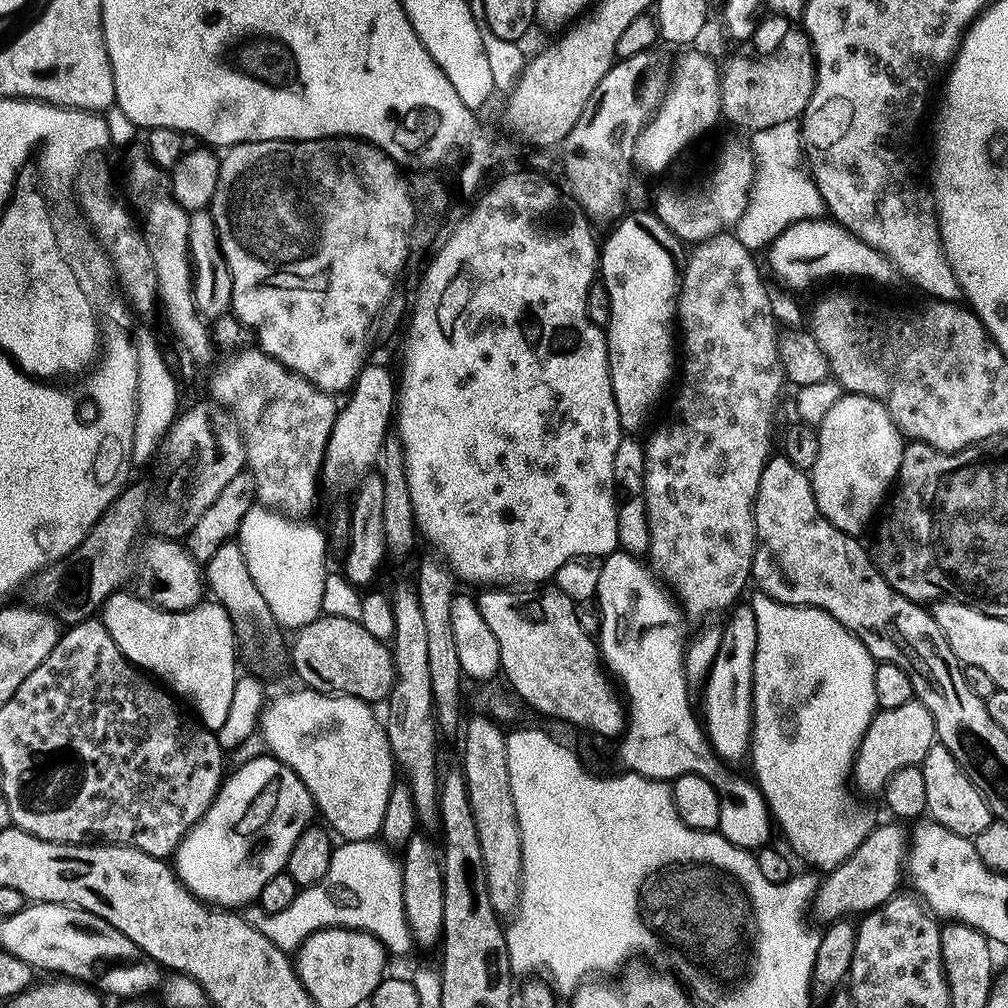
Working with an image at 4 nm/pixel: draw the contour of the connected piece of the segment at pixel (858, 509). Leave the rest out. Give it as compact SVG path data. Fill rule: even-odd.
M851 394L841 395L840 400L834 402L834 406L830 407L830 412L826 414L825 420L819 424L818 431L820 441L818 442L817 462L810 469L814 498L818 502L818 506L822 510L824 517L826 517L834 526L838 526L838 530L842 530L849 534L860 534L860 531L867 526L868 519L870 519L872 515L874 515L873 517L877 515L876 507L878 507L880 503L882 503L881 505L885 503L886 497L889 495L896 477L900 474L900 463L902 462L902 454L904 453L904 446L906 443L905 437L902 435L900 429L897 428L895 422L890 418L888 407L885 406L882 401L875 400L869 396L854 396Z

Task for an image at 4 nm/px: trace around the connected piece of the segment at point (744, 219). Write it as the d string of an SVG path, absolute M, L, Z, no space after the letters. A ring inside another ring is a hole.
M797 121L781 122L769 129L751 133L750 147L756 175L748 198L748 209L736 221L734 235L740 239L742 246L759 250L792 224L823 217L826 205L820 196L820 188L806 167L804 142L800 138L800 125Z

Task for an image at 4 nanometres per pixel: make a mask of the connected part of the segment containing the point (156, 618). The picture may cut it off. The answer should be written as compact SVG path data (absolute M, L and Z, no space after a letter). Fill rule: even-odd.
M126 591L113 592L102 605L102 619L106 630L110 630L110 638L114 638L129 662L163 682L185 701L188 699L196 707L194 712L200 723L216 733L226 722L238 679L238 633L228 611L215 602L201 602L181 612L171 612Z

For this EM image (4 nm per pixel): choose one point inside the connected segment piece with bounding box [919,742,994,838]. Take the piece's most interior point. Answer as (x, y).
(953, 801)

